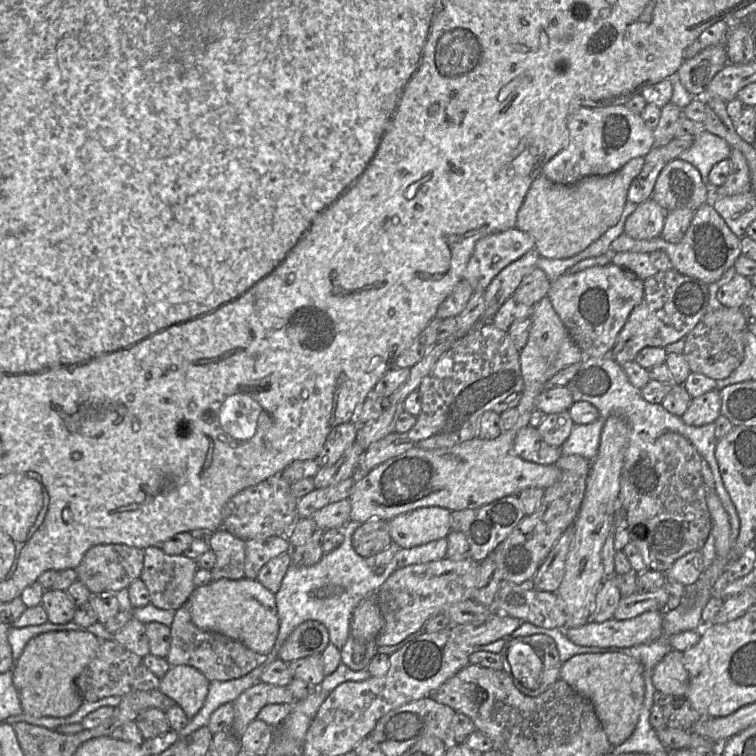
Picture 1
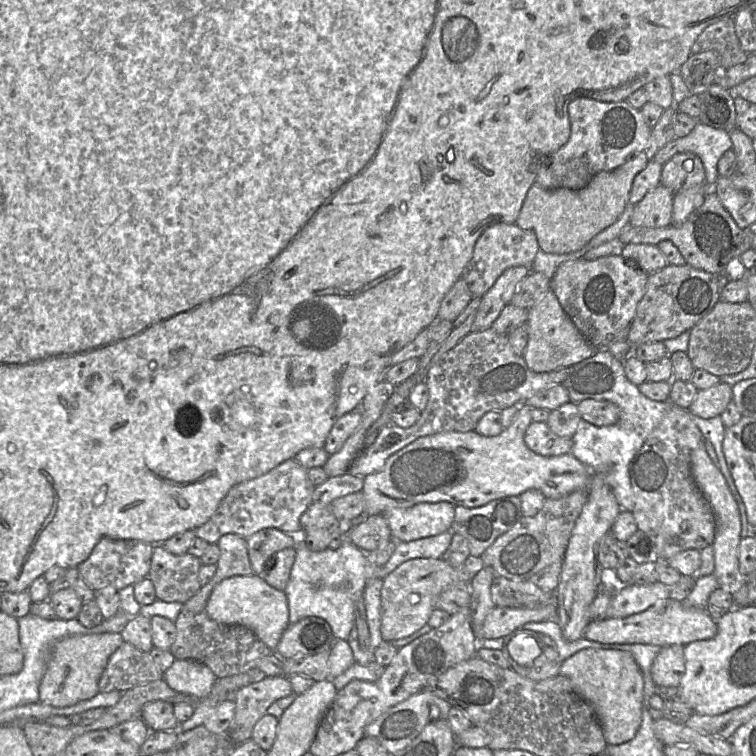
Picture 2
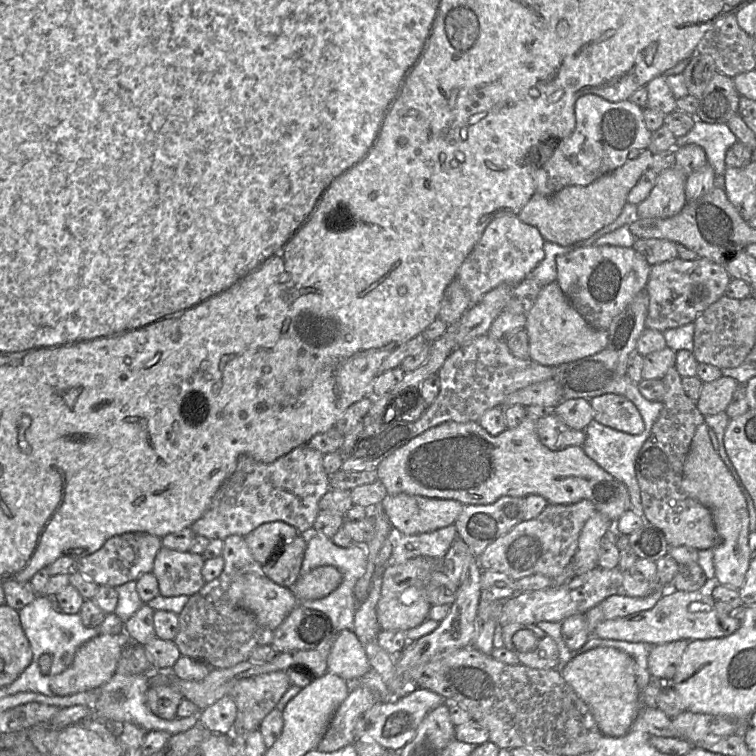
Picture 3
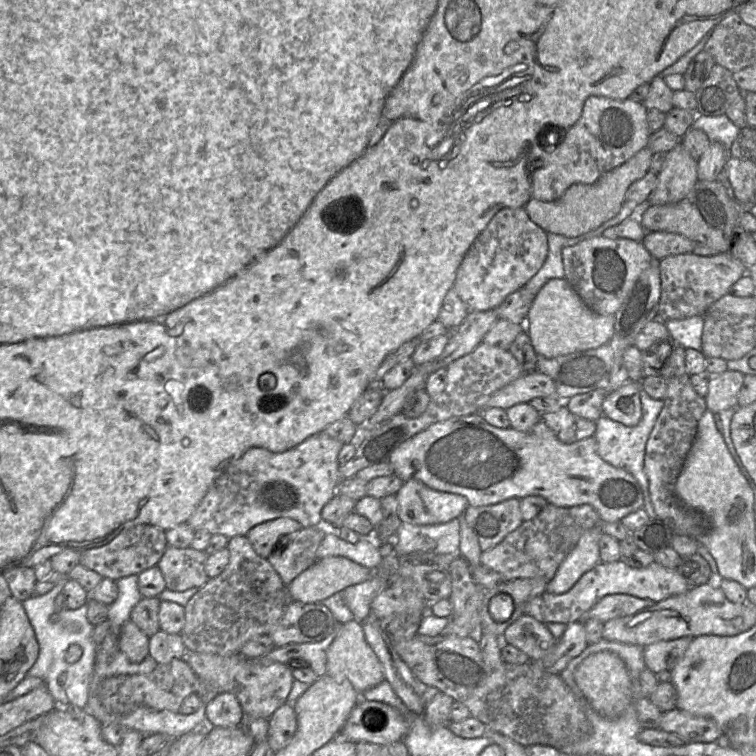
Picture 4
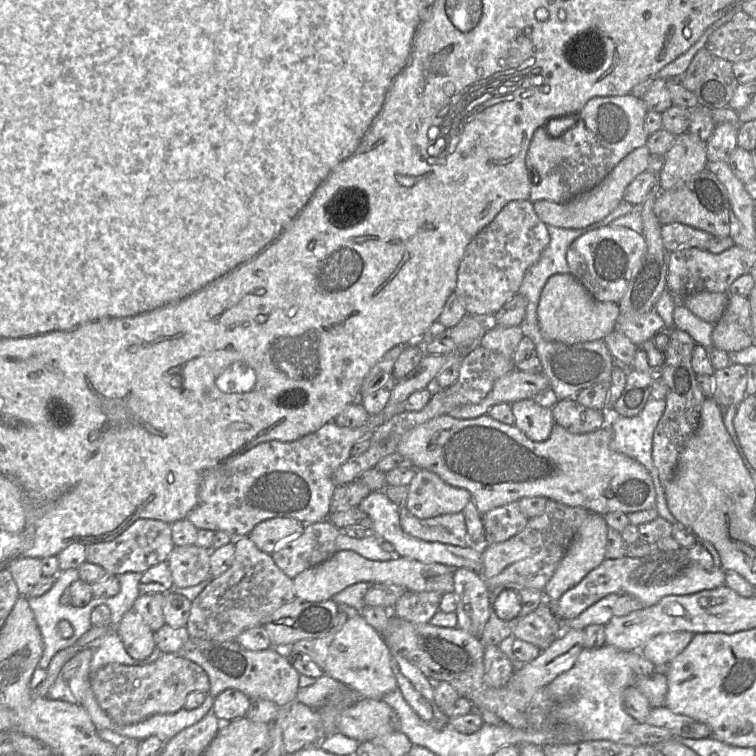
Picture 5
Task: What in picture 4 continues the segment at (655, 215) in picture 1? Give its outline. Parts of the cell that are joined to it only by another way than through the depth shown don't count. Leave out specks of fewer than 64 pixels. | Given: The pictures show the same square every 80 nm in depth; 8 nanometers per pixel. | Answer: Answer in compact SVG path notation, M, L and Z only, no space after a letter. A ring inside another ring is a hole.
M679 144L666 153L666 160L657 174L657 183L649 196L649 205L674 204L692 190L697 177L698 161Z

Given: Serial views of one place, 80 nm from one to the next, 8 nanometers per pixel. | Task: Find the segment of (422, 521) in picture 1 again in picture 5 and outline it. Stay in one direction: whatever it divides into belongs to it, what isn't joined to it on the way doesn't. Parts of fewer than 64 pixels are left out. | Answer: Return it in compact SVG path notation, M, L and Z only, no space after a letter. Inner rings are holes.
M425 469L417 470L408 488L406 508L421 519L461 512L472 500L468 490L452 486Z

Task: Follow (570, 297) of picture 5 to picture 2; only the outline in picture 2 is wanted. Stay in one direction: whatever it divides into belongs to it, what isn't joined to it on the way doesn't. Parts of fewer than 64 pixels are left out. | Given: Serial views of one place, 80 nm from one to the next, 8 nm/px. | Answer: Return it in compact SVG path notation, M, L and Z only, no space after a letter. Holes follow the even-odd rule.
M551 289L529 309L526 324L528 340L522 357L528 368L534 372L542 373L569 368L593 356L597 351L565 313Z

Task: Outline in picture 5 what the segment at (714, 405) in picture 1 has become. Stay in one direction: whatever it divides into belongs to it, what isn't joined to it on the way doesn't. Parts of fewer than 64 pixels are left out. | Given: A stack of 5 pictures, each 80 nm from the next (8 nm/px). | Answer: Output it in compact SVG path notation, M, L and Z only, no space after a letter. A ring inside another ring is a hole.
M731 363L728 367L713 374L714 385L712 398L721 408L732 404L739 405L746 396L747 367Z

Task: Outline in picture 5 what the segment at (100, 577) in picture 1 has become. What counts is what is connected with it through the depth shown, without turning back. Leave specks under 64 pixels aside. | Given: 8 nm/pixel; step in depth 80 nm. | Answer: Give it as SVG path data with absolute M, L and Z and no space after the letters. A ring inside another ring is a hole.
M139 519L110 541L87 544L85 560L100 565L113 576L127 572L144 573L149 568L167 561L174 547L171 524L154 519Z

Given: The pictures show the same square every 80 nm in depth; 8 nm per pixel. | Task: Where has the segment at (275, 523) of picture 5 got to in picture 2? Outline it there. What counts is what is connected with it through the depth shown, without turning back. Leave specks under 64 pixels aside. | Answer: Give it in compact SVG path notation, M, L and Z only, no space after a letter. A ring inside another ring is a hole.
M265 528L251 535L246 543L253 573L259 575L268 559L285 548L296 547L299 540L298 535L276 528Z

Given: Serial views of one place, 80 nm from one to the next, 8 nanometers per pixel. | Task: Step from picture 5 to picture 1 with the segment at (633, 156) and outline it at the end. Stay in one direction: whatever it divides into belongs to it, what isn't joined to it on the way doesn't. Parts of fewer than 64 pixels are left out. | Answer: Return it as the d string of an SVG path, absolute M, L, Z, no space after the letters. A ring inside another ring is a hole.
M636 157L612 174L588 176L574 184L554 183L540 174L531 183L518 210L516 227L533 237L540 256L570 258L617 224L627 202L628 189L643 164L644 157Z

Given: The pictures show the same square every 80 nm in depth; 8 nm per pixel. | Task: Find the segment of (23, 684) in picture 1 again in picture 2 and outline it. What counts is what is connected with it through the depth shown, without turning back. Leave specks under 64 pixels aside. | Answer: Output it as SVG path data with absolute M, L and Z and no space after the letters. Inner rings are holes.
M121 633L71 635L57 641L39 686L39 702L68 707L94 697L110 656L124 643Z

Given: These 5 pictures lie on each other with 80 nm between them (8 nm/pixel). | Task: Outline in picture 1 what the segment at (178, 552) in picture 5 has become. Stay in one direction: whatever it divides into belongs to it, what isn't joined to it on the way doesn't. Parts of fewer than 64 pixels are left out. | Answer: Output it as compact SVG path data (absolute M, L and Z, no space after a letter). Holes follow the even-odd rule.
M150 546L143 550L144 561L140 579L149 591L150 604L160 609L176 611L187 602L196 588L193 582L198 569L196 560L183 554L166 554L160 546Z

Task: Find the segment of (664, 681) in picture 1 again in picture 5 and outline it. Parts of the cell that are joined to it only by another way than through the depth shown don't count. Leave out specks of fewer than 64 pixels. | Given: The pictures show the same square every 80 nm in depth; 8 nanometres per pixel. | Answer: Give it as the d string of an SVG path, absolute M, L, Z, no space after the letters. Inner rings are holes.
M689 631L660 634L651 638L640 653L654 665L669 664L687 647L694 635Z

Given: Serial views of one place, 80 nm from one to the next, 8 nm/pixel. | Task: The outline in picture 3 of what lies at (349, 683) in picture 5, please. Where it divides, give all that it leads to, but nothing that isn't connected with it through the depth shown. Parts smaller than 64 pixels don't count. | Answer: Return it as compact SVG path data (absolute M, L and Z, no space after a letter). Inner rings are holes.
M353 630L339 632L328 656L328 672L349 681L362 677L369 670L365 646Z

